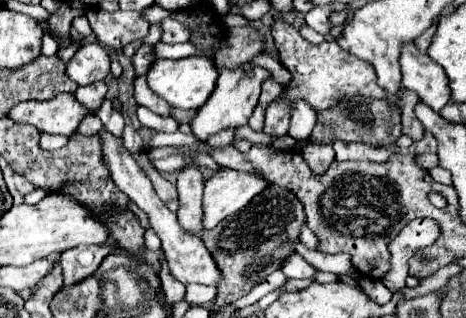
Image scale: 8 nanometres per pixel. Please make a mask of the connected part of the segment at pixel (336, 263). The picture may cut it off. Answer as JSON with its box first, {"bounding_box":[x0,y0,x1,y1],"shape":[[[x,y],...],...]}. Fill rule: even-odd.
{"bounding_box":[298,242,360,282],"shape":[[[298,242],[298,254],[304,256],[316,270],[322,272],[338,272],[340,276],[352,276],[356,282],[360,282],[358,270],[352,266],[348,254],[324,254],[324,252],[312,252],[304,244]]]}

